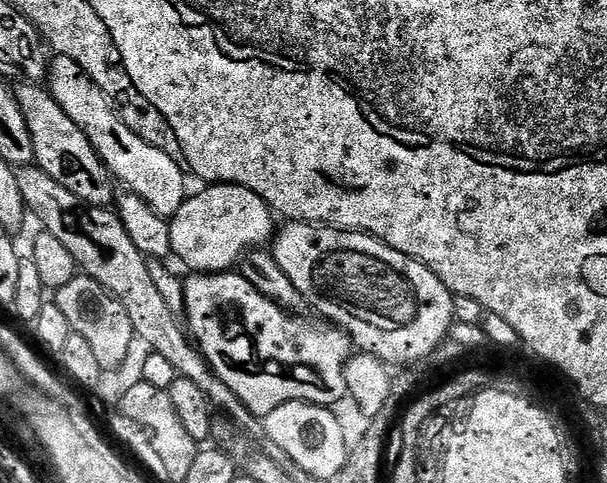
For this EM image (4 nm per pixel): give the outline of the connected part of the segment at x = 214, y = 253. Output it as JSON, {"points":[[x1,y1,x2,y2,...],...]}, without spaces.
{"points":[[215,182,210,186,203,186,199,193,188,195,177,210,177,214,170,217,171,251,174,259,179,259,185,267,191,268,195,274,214,274,234,269,244,259,248,250,259,250,263,244,272,239,273,227,271,219,273,213,267,204,253,190,245,190,234,182]]}

